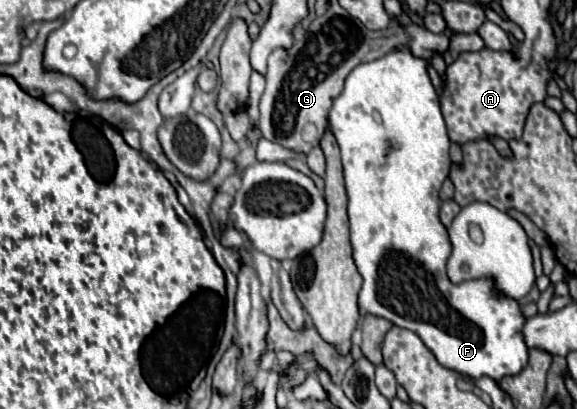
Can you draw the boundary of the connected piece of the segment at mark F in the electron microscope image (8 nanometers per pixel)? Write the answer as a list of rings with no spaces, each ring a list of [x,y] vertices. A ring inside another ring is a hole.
[[[392,51],[372,63],[362,63],[358,67],[354,67],[350,71],[350,75],[344,81],[344,89],[340,91],[340,95],[336,95],[332,99],[332,109],[328,113],[328,129],[332,131],[332,135],[338,141],[340,153],[342,153],[342,165],[344,165],[344,179],[346,179],[346,191],[348,191],[348,217],[350,217],[350,243],[352,243],[352,257],[356,263],[356,269],[362,277],[362,291],[360,291],[360,311],[364,313],[372,313],[378,317],[384,317],[388,321],[392,321],[398,327],[410,329],[414,331],[422,343],[432,351],[432,355],[436,357],[436,361],[446,367],[452,369],[460,375],[472,377],[472,379],[480,379],[480,377],[492,377],[494,381],[500,381],[506,375],[518,375],[526,365],[528,365],[528,347],[522,335],[522,327],[526,323],[526,317],[520,309],[520,303],[516,299],[510,299],[506,295],[496,293],[496,283],[492,277],[484,277],[484,279],[474,279],[474,281],[462,281],[462,283],[452,283],[446,275],[446,261],[452,253],[452,245],[448,239],[448,231],[446,227],[440,223],[438,219],[438,209],[440,209],[440,197],[438,191],[444,183],[444,179],[450,173],[450,155],[448,155],[448,147],[450,147],[450,139],[446,133],[446,123],[440,111],[440,101],[438,95],[432,87],[432,81],[428,77],[426,71],[426,61],[424,59],[416,59],[410,51]]]

